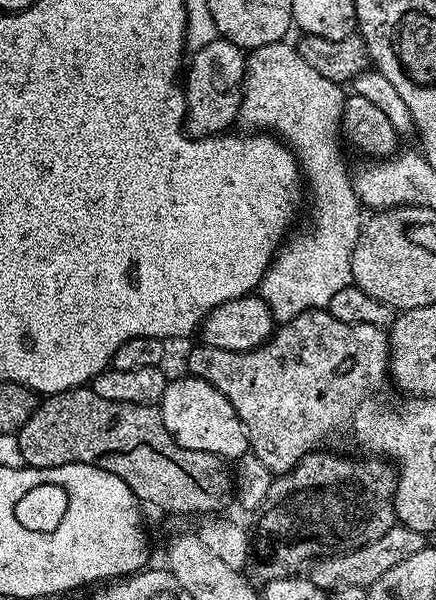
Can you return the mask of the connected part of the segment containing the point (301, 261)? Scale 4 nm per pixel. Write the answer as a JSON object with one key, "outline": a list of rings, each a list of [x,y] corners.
{"outline":[[[288,41],[254,47],[247,52],[243,88],[239,122],[245,123],[248,126],[245,128],[253,132],[271,133],[287,143],[300,164],[307,194],[308,191],[312,194],[312,228],[301,235],[293,234],[281,246],[275,259],[266,269],[258,288],[259,297],[266,301],[273,320],[277,324],[288,323],[307,311],[327,308],[330,297],[334,297],[338,289],[353,286],[352,254],[360,236],[362,204],[356,195],[353,178],[350,173],[348,175],[336,156],[336,135],[338,139],[342,129],[340,118],[344,112],[346,91],[341,84],[330,81],[330,77],[322,77],[322,73],[317,73],[303,60],[299,46],[292,44],[291,47]]]}

